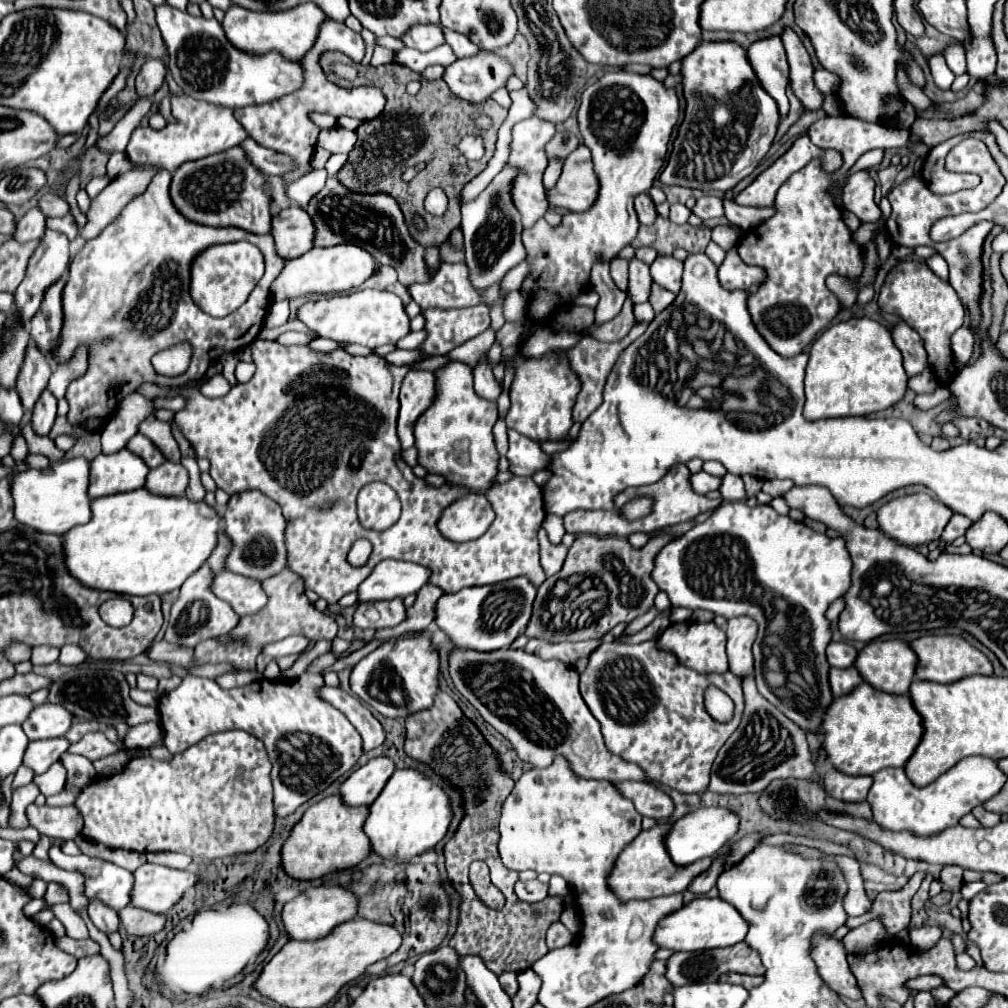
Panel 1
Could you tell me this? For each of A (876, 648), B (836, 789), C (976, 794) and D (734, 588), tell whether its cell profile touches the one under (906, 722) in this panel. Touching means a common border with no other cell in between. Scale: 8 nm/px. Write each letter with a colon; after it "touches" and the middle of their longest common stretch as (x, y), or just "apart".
A: touches (881, 690)
B: touches (849, 774)
C: touches (887, 767)
D: touches (823, 714)

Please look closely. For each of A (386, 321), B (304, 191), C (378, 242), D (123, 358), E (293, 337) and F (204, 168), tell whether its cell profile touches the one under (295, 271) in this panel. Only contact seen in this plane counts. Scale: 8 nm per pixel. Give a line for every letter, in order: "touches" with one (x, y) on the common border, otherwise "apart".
A: touches (325, 295)
B: apart
C: touches (352, 244)
D: touches (272, 281)
E: apart
F: apart

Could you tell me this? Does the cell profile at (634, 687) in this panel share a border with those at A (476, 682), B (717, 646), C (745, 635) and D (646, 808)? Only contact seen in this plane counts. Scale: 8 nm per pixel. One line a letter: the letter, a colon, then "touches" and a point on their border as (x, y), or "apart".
A: touches (602, 734)
B: touches (686, 664)
C: touches (734, 673)
D: touches (656, 784)

